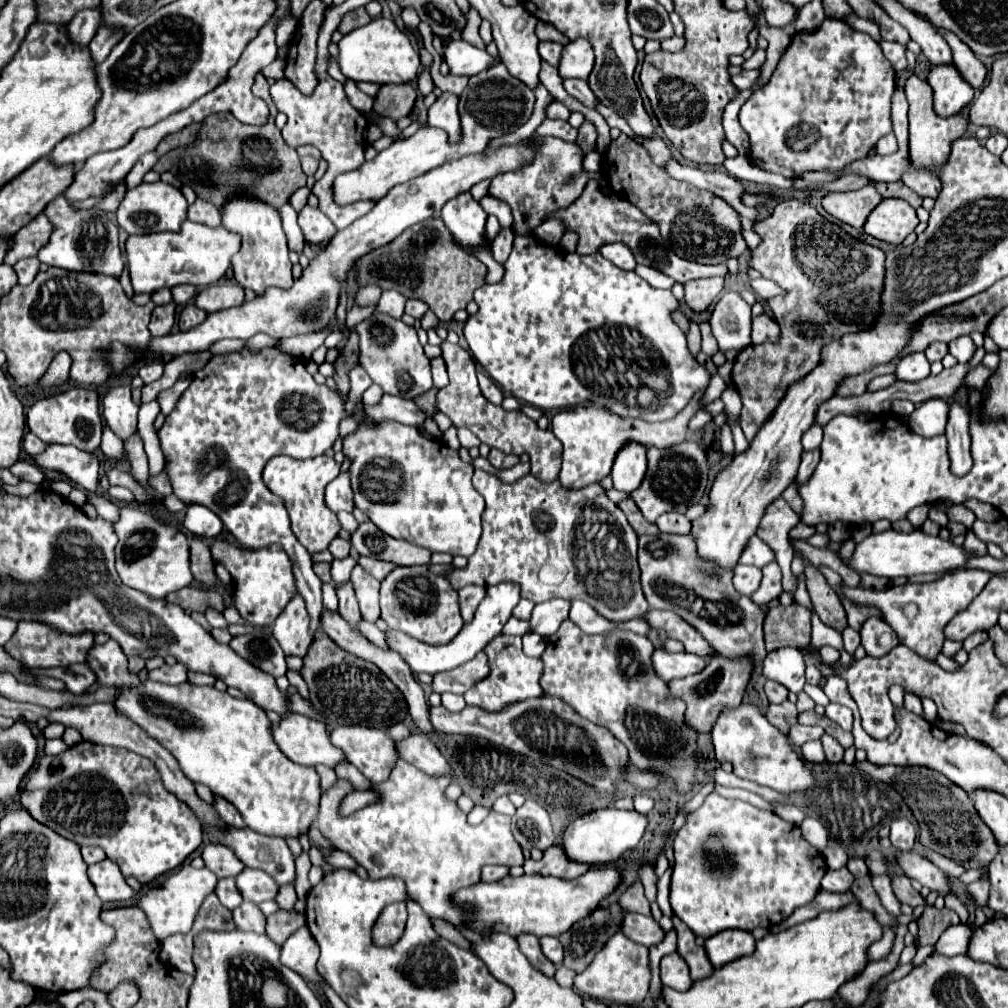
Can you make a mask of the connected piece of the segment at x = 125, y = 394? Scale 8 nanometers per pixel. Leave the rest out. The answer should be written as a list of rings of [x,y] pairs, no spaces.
[[[113,386],[103,398],[103,416],[111,430],[121,438],[129,438],[137,430],[139,406],[131,400],[129,386]]]

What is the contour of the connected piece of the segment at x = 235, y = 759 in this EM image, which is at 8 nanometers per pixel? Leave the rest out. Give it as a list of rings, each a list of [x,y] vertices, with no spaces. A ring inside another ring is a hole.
[[[109,640],[101,646],[93,646],[89,650],[89,666],[97,674],[97,682],[101,686],[121,686],[127,684],[129,688],[121,692],[117,698],[117,708],[125,712],[135,724],[145,728],[149,736],[153,736],[163,748],[167,748],[175,760],[181,764],[181,770],[191,782],[203,782],[211,788],[211,792],[229,800],[243,816],[247,828],[275,838],[299,838],[307,834],[319,814],[319,800],[321,800],[321,786],[319,774],[311,766],[301,766],[291,762],[275,744],[273,736],[269,734],[271,720],[267,718],[265,710],[253,704],[251,700],[237,700],[227,692],[219,692],[215,686],[193,686],[189,682],[169,686],[163,682],[145,680],[139,682],[137,674],[127,670],[127,656],[123,654],[121,646],[115,640]]]

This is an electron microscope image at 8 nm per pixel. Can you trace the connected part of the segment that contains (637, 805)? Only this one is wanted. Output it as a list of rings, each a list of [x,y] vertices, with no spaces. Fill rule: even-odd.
[[[638,795],[634,797],[634,809],[641,813],[647,814],[654,806],[654,800],[648,795]]]

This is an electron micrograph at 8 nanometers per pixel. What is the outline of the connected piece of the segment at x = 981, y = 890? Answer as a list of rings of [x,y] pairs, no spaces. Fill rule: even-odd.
[[[979,880],[979,882],[969,884],[967,892],[975,898],[975,902],[979,906],[985,906],[987,904],[987,894],[989,894],[989,880]]]

